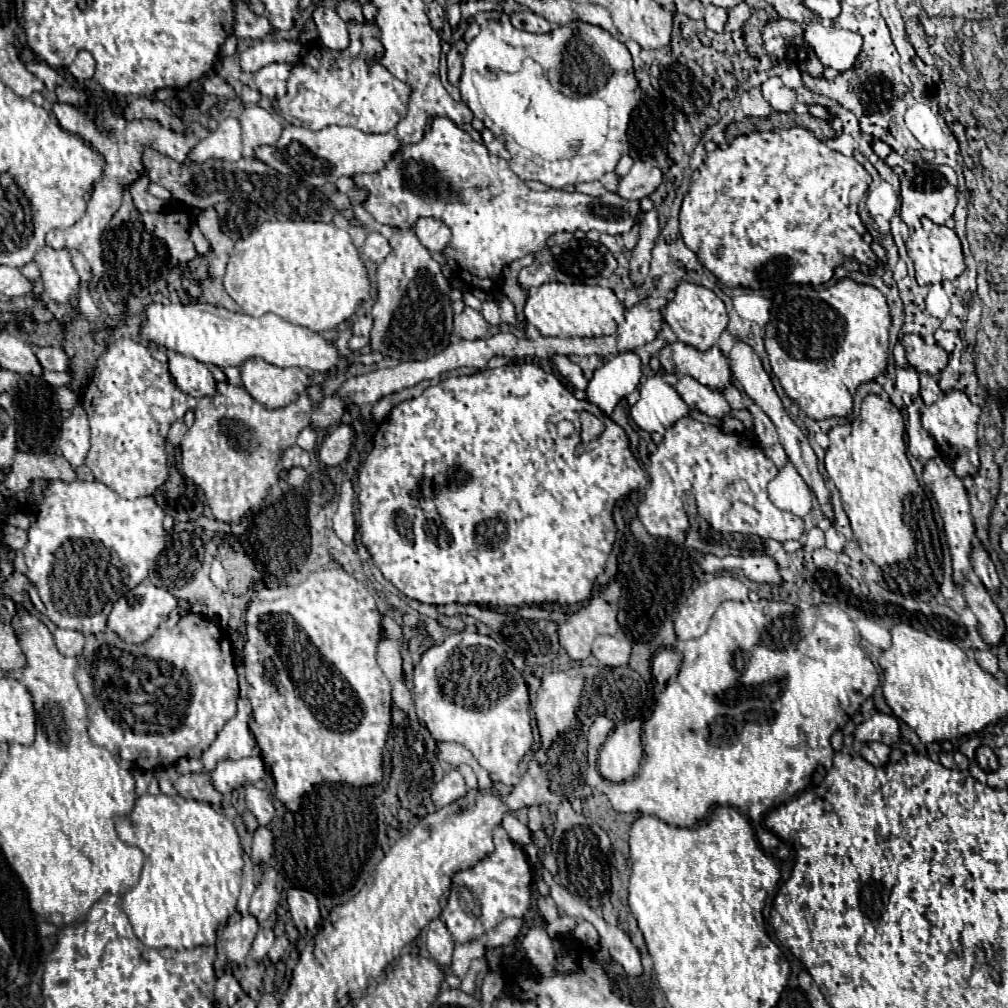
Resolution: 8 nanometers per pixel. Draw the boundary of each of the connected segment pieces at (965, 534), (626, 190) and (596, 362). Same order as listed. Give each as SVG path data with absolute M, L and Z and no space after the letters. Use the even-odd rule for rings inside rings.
M930 459L924 465L924 483L930 487L936 503L938 503L938 513L942 517L944 523L944 533L946 533L946 543L952 555L952 569L954 569L954 583L962 583L964 575L970 573L972 569L972 537L974 537L974 523L972 523L972 515L970 515L970 503L968 503L968 495L966 489L962 485L962 481L954 475L954 471L950 471L950 465L942 459Z
M636 161L630 173L620 179L618 195L628 201L640 201L642 197L654 193L660 183L662 183L662 171L658 167L652 167L644 161Z
M570 355L570 361L572 361L572 363L576 363L576 365L580 365L580 369L584 371L584 377L586 377L586 379L590 379L590 375L594 373L594 369L602 367L602 359L600 359L600 357L596 357L596 355L592 355L592 357L578 357L578 355Z

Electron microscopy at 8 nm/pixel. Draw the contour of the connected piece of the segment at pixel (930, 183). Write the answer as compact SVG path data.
M922 165L922 167L914 167L914 173L912 175L902 175L900 177L900 183L902 183L902 189L900 189L900 219L916 229L920 227L920 219L922 217L928 217L932 219L934 223L946 223L952 213L954 213L954 207L956 207L956 173L952 167L948 165Z

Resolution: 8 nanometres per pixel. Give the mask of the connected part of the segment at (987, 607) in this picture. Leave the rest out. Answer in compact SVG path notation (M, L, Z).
M970 579L962 585L964 591L964 599L968 603L968 607L972 609L972 613L976 615L978 623L980 623L980 635L984 639L984 643L992 649L996 649L1002 639L1004 639L1004 619L996 607L996 603L992 601L992 595L984 589L982 583L974 585Z

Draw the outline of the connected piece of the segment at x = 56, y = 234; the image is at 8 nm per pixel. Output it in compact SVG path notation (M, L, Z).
M52 229L46 233L46 245L52 249L62 249L64 247L64 231L62 229Z

